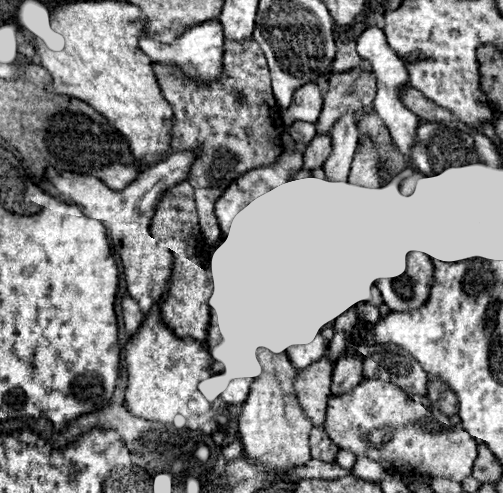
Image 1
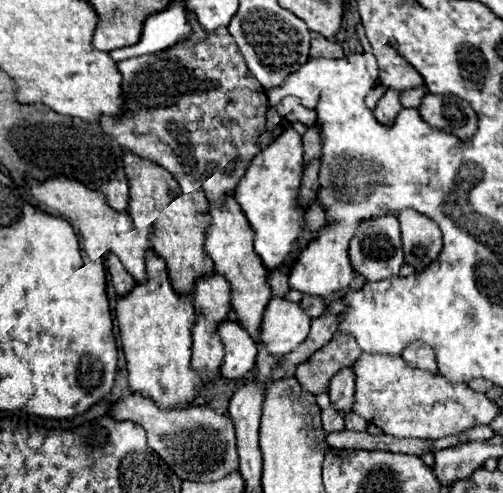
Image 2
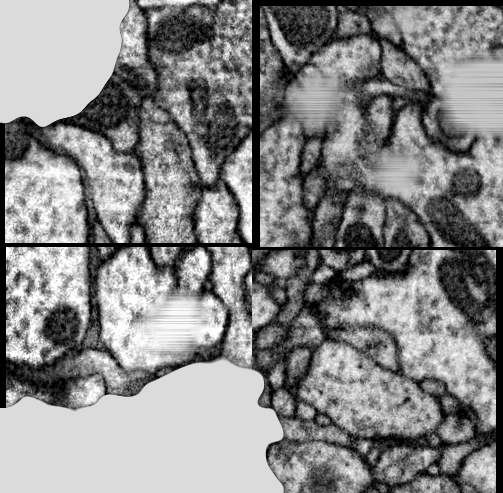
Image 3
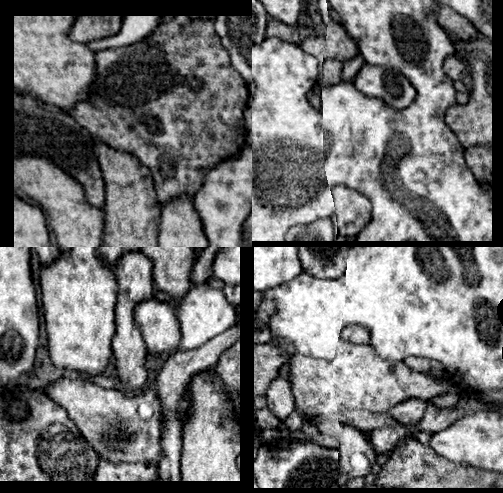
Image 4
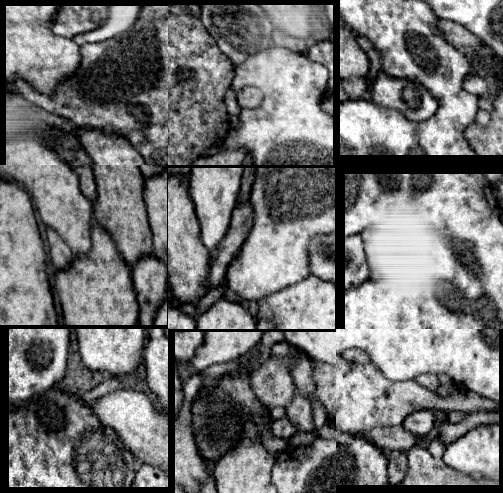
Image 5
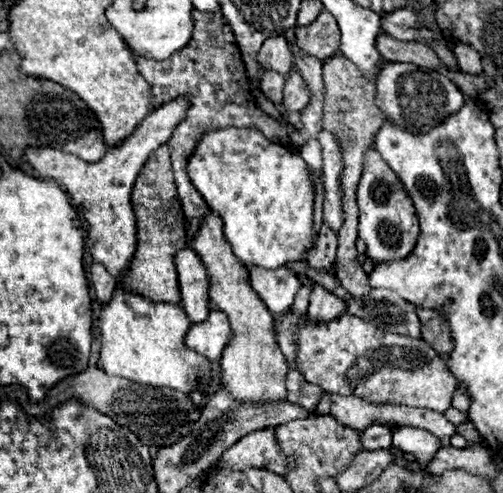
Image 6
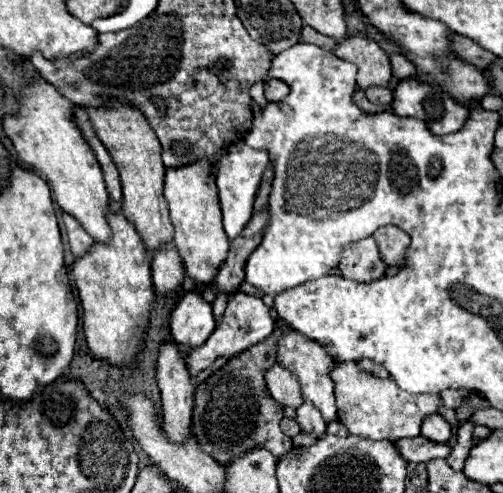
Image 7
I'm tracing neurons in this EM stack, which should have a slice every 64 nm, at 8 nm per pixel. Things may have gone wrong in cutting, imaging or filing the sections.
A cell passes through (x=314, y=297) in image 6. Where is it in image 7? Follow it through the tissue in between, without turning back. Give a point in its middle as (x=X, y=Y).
(x=308, y=416)

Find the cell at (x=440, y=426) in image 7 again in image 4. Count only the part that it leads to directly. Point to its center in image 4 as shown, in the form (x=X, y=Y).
(x=412, y=411)

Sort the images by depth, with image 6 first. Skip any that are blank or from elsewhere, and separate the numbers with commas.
6, 1, 3, 2, 4, 5, 7

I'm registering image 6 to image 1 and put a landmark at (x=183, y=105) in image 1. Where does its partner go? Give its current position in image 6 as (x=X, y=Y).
(x=152, y=70)

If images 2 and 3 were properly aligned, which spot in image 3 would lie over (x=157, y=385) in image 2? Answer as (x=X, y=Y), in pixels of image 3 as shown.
(x=126, y=342)

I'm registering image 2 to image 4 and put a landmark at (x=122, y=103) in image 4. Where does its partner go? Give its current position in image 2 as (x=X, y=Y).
(x=143, y=109)

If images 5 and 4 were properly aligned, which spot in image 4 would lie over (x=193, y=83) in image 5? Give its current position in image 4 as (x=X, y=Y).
(x=208, y=93)

